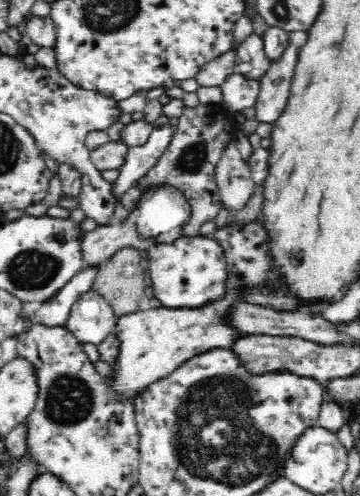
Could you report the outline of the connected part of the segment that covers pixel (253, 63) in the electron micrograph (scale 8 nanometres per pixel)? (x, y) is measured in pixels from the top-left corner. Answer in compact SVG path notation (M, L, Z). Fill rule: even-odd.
M250 34L239 44L234 60L234 73L246 80L262 82L271 68L271 59L264 50L262 35Z

